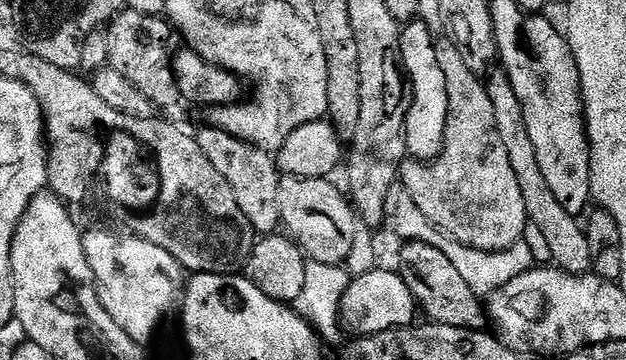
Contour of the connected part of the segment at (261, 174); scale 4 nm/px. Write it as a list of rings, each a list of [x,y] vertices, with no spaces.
[[[205,126],[201,132],[197,131],[195,138],[198,146],[202,146],[202,154],[210,158],[214,170],[218,170],[218,174],[222,174],[226,182],[230,182],[230,190],[234,190],[234,198],[238,201],[238,207],[246,216],[246,222],[250,222],[253,232],[257,234],[275,233],[282,224],[278,206],[278,190],[282,176],[276,167],[273,153],[267,148],[247,144],[245,140],[234,138],[220,128],[211,126]]]

